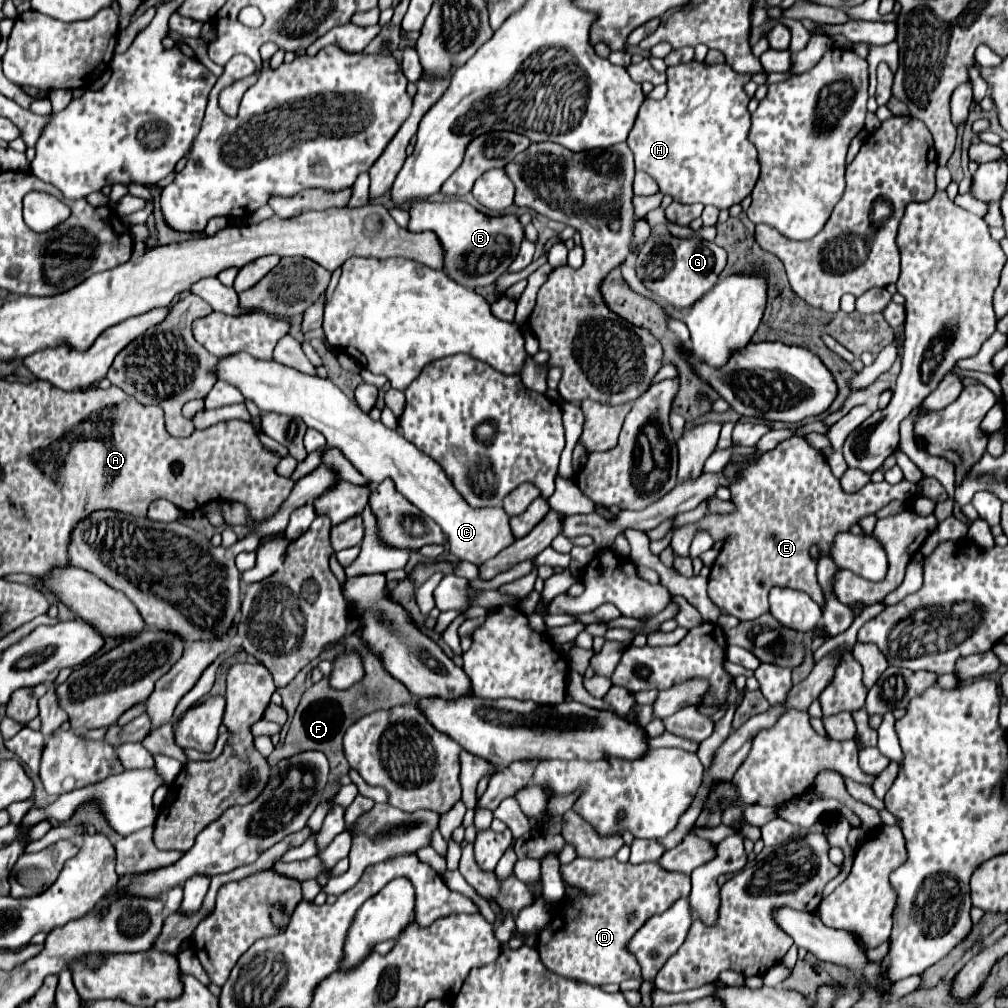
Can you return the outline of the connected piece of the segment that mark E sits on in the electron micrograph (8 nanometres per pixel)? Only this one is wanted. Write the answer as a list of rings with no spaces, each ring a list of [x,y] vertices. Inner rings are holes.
[[[788,438],[742,468],[728,464],[724,476],[732,480],[728,488],[732,492],[734,512],[706,514],[694,524],[676,528],[674,552],[688,556],[696,532],[707,531],[715,542],[722,542],[722,550],[708,578],[708,594],[724,614],[732,614],[738,620],[754,620],[766,614],[768,592],[774,586],[802,590],[822,604],[822,592],[816,582],[818,558],[810,556],[810,548],[818,546],[820,556],[830,556],[836,534],[850,532],[860,518],[876,514],[890,500],[906,500],[916,494],[916,486],[908,480],[896,486],[886,480],[870,482],[866,488],[846,494],[830,470],[828,456],[808,446],[804,438]]]

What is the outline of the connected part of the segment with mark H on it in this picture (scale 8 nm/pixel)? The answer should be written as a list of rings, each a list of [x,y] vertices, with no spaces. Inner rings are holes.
[[[692,60],[688,64],[670,66],[666,76],[668,94],[662,100],[644,100],[626,140],[636,156],[636,170],[650,174],[658,182],[660,192],[670,194],[680,204],[700,202],[718,206],[718,210],[728,210],[732,204],[740,204],[758,180],[758,152],[748,140],[750,112],[746,106],[750,98],[744,92],[744,84],[752,80],[752,74],[738,74],[726,64]]]

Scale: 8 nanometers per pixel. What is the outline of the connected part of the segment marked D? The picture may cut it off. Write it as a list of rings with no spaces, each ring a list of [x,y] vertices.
[[[574,858],[570,864],[560,866],[562,878],[572,884],[580,886],[590,892],[590,898],[580,898],[574,902],[562,904],[552,914],[552,922],[538,934],[538,950],[540,960],[548,970],[562,974],[566,978],[578,978],[582,982],[590,982],[594,986],[602,984],[620,984],[630,978],[640,978],[640,966],[632,954],[626,952],[626,942],[634,936],[634,932],[652,916],[666,912],[678,898],[688,898],[690,894],[690,878],[684,874],[674,874],[662,870],[656,862],[646,864],[622,864],[616,858],[604,860],[590,860],[590,858]]]

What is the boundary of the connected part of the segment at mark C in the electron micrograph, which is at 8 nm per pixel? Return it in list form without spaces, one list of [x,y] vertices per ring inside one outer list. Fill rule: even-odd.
[[[246,352],[220,358],[210,372],[218,380],[236,386],[246,400],[252,400],[260,408],[262,414],[278,412],[302,418],[306,426],[322,432],[328,440],[328,446],[338,448],[372,484],[392,478],[396,490],[442,528],[448,550],[458,560],[482,566],[484,560],[494,558],[500,550],[516,542],[508,522],[510,518],[502,508],[474,510],[468,502],[464,502],[462,494],[454,490],[454,484],[446,478],[446,472],[442,466],[438,466],[438,462],[434,462],[434,458],[422,454],[422,450],[408,442],[398,430],[390,430],[382,422],[372,420],[328,378],[302,374],[274,360],[258,360]]]

